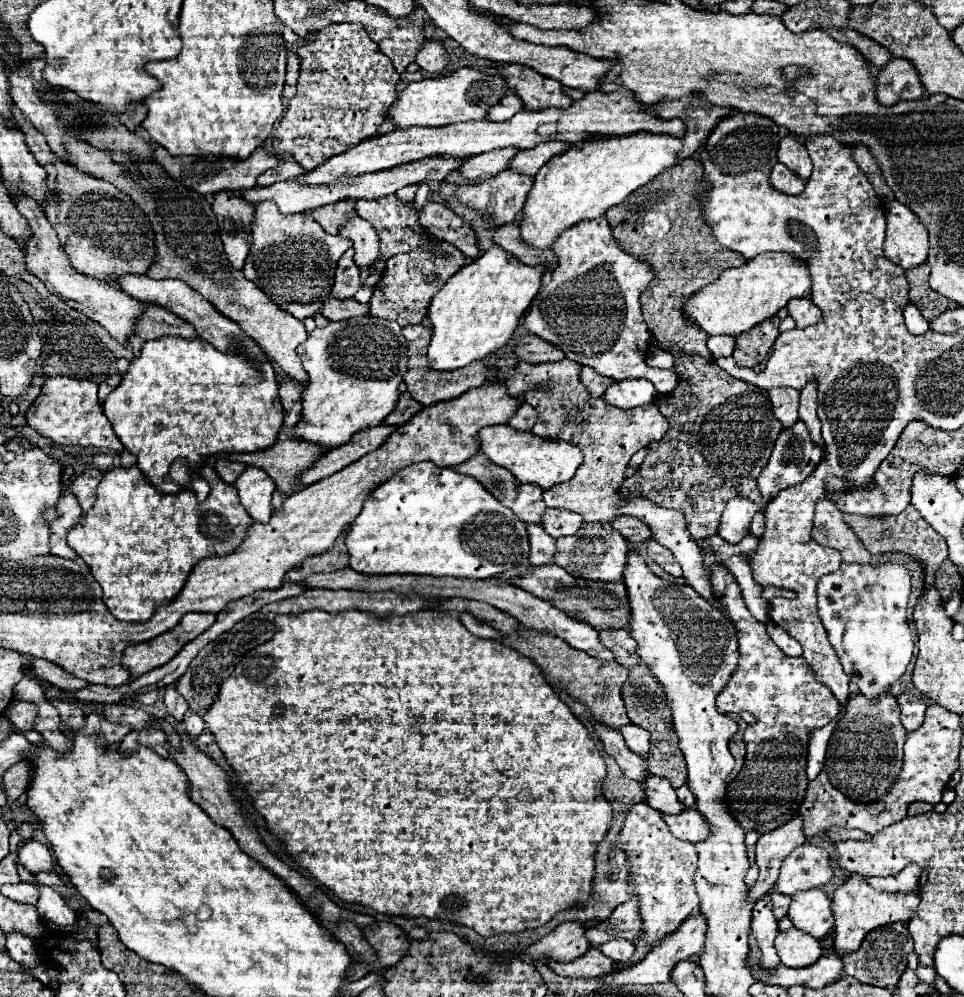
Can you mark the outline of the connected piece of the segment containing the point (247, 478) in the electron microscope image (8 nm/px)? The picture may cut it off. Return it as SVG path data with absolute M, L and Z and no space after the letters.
M248 466L248 470L242 472L242 476L238 476L234 486L238 488L240 502L252 516L252 520L262 524L270 522L274 512L272 510L272 494L276 490L274 480L270 480L270 476L266 476L266 472L262 472L260 468Z

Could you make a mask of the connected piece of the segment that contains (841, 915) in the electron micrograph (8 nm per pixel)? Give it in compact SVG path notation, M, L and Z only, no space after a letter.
M850 872L850 876L844 880L844 884L840 884L836 888L836 892L832 896L832 912L836 918L834 946L836 946L838 954L858 950L864 936L878 926L892 924L892 922L908 922L914 916L914 912L918 910L918 904L920 904L918 890L912 892L912 898L892 898L892 894L888 894L888 892L874 890L862 874Z

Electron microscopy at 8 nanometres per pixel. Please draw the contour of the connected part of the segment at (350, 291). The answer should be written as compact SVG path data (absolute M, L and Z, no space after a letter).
M346 250L342 254L342 258L338 260L338 268L336 268L336 282L332 288L332 296L334 298L352 298L358 288L362 286L360 282L360 268L354 264L352 260L354 250Z

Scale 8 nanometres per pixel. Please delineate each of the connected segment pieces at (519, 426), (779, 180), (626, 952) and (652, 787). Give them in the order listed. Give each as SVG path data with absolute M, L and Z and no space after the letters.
M522 404L516 414L508 420L508 424L520 432L530 432L536 424L536 410L530 404Z
M776 164L772 168L770 182L776 190L786 192L786 194L800 194L806 188L806 180L804 178L800 180L800 176L794 174L790 168L786 168L784 164Z
M612 940L612 942L606 942L606 944L600 944L600 950L612 958L616 964L622 962L622 964L630 964L632 956L634 956L634 944L628 942L628 940Z
M652 774L646 778L646 802L662 814L682 814L684 810L690 810L678 800L676 790L666 778L658 778Z

